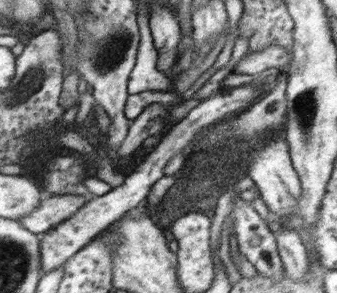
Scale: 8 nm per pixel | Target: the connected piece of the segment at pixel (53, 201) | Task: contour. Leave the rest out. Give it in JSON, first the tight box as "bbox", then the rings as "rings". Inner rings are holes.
{"bbox":[18,195,87,235],"rings":[[[63,195],[50,196],[47,201],[39,204],[29,216],[23,216],[18,222],[27,229],[43,235],[47,230],[61,224],[72,216],[87,202],[84,196]]]}

